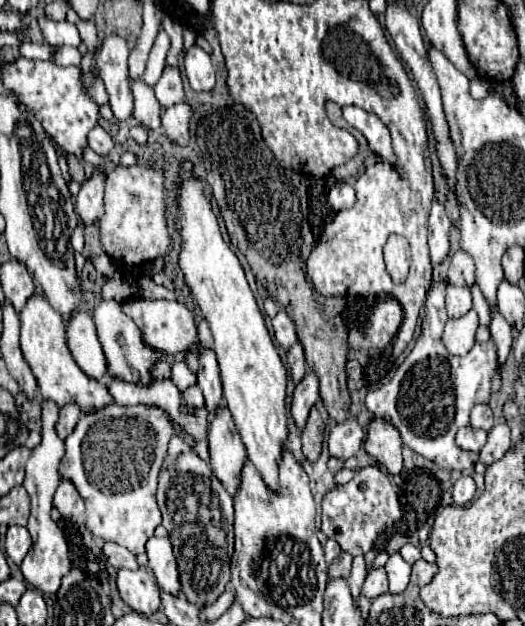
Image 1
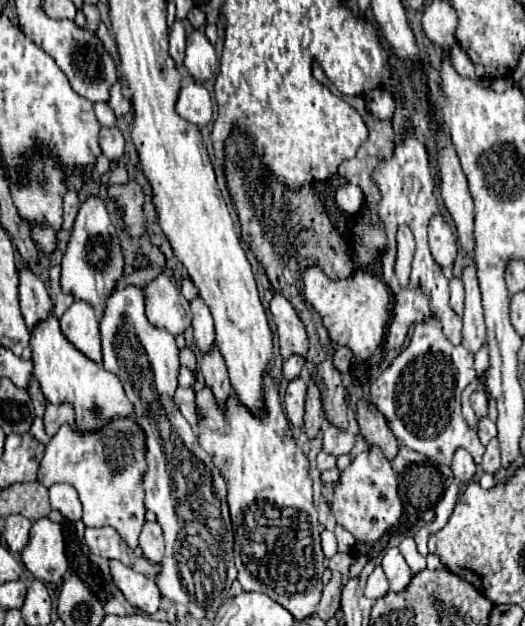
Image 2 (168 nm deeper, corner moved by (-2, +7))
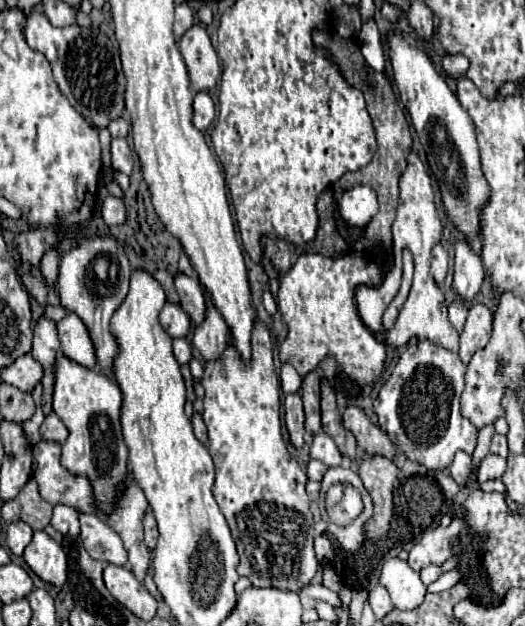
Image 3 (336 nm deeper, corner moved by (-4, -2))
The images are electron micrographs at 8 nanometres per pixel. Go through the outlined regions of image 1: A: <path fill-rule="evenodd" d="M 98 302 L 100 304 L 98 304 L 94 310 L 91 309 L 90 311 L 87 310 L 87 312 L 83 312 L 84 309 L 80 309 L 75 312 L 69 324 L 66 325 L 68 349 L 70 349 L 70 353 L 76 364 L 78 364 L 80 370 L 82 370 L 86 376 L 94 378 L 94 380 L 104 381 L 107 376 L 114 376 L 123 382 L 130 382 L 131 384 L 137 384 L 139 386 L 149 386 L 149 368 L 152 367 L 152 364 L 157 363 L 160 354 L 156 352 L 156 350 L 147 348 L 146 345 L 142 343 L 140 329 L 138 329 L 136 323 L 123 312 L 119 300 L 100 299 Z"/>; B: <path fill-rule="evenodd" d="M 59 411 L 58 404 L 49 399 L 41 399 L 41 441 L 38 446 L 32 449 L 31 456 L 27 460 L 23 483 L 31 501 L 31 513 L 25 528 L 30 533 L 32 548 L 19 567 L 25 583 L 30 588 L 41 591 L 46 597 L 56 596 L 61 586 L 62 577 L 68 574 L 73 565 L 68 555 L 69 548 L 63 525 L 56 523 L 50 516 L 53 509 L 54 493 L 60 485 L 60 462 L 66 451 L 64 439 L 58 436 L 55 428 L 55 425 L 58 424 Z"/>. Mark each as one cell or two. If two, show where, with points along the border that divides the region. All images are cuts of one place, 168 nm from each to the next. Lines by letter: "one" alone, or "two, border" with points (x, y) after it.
A: two, border (90, 311), (96, 334), (105, 356), (108, 375)
B: one

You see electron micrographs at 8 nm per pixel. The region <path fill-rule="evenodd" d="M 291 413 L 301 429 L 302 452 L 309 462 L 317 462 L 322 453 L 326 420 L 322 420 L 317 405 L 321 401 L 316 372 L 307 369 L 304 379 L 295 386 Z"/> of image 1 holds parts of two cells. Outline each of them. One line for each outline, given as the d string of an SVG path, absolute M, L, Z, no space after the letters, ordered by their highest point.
M307 369L304 379L295 386L291 413L298 429L304 429L311 408L317 407L321 401L319 380L316 372Z
M317 407L311 408L308 421L301 429L302 452L309 462L317 462L321 456L326 423Z

